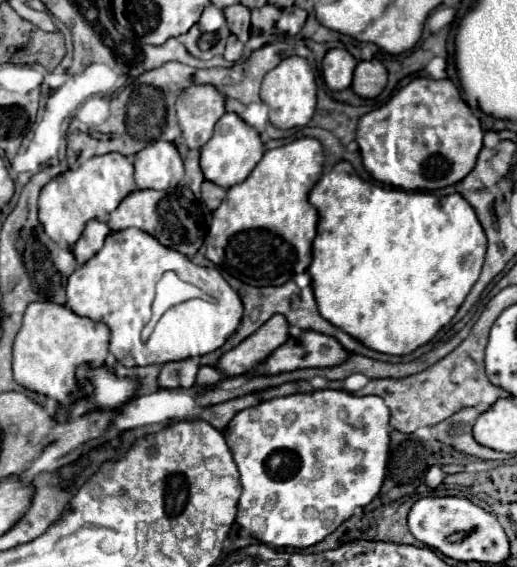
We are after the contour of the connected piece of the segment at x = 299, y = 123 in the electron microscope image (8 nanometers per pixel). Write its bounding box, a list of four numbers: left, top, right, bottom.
[261,57,317,129]

